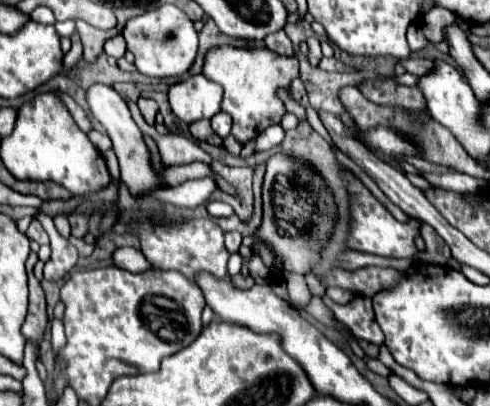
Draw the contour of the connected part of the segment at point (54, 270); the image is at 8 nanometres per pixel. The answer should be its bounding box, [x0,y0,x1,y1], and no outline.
[34,212,78,280]

